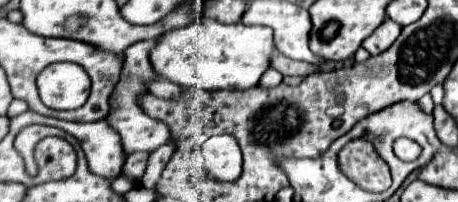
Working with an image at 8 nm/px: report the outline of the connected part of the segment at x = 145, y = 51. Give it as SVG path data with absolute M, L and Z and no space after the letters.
M139 41L139 43L125 49L125 63L123 63L123 71L121 71L121 81L117 83L117 89L113 91L113 103L111 103L113 109L107 115L107 123L121 135L121 143L123 143L123 149L127 155L139 153L139 151L151 153L169 141L167 125L147 117L141 111L141 107L137 105L137 95L147 91L145 83L149 79L157 79L157 75L151 69L151 63L149 63L149 51L153 45L155 45L155 41Z

